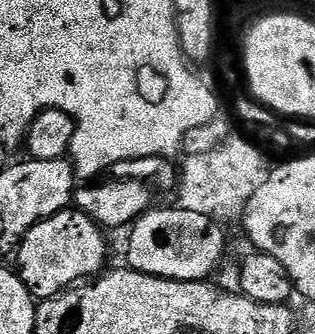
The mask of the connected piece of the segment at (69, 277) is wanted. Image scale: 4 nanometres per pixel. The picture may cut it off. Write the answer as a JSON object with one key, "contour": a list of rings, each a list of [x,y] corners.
{"contour":[[[81,210],[73,211],[56,212],[51,218],[41,220],[19,241],[16,267],[21,281],[35,298],[52,298],[86,278],[96,277],[106,267],[105,232],[92,216]]]}

